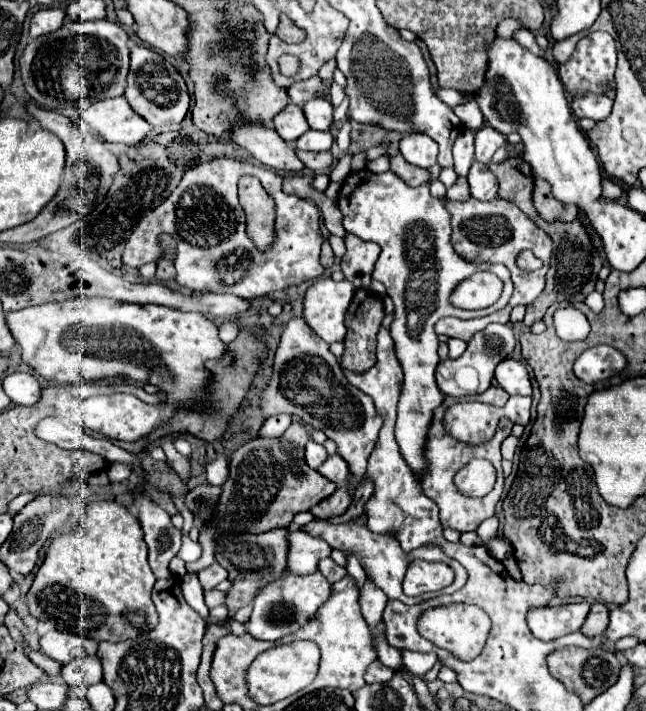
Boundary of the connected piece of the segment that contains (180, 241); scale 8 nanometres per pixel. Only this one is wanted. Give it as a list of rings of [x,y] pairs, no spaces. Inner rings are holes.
[[[212,159],[208,163],[188,169],[172,195],[148,211],[131,233],[124,247],[122,261],[128,267],[140,269],[146,263],[162,259],[158,237],[168,233],[176,241],[176,281],[190,293],[232,293],[238,297],[264,297],[272,291],[314,281],[324,275],[320,265],[320,211],[318,207],[300,197],[282,191],[282,177],[276,171],[236,159]],[[242,175],[256,175],[264,189],[276,201],[276,243],[270,251],[260,253],[246,237],[246,217],[238,203],[238,179]]]

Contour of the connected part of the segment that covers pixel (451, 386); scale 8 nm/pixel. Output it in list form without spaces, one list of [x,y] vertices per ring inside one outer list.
[[[488,325],[484,333],[476,333],[476,337],[470,341],[462,357],[454,361],[452,359],[440,361],[436,369],[436,381],[438,381],[440,391],[448,397],[466,397],[466,395],[484,393],[490,387],[496,365],[514,351],[514,345],[516,345],[516,339],[508,325]]]

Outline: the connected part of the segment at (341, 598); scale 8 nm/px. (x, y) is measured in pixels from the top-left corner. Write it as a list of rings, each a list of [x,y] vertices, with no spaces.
[[[346,575],[342,581],[334,583],[330,599],[326,601],[326,605],[320,607],[320,611],[308,625],[310,625],[310,641],[314,641],[320,647],[322,661],[316,679],[304,691],[310,693],[322,687],[340,687],[340,689],[356,691],[364,687],[366,685],[364,673],[368,665],[376,659],[376,651],[372,647],[370,627],[360,613],[356,581],[352,581],[352,577]]]

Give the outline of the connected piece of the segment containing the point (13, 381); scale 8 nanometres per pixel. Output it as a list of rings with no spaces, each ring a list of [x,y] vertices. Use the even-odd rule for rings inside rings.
[[[12,373],[2,381],[2,385],[16,405],[34,405],[40,401],[40,383],[30,373]]]

